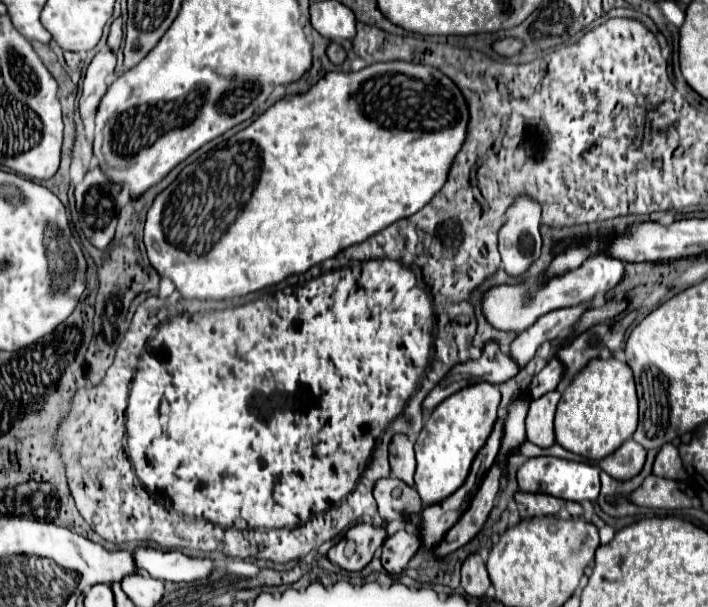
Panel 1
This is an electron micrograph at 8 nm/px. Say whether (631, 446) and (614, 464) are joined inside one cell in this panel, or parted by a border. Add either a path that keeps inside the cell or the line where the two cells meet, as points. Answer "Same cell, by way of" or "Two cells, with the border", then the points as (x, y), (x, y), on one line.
Same cell, by way of (624, 459)

